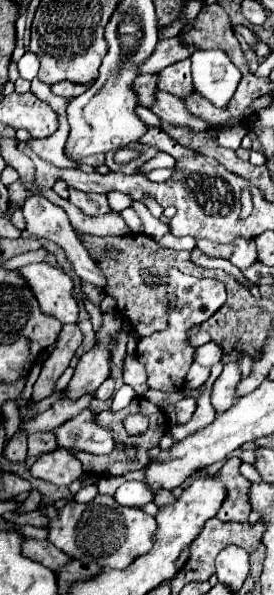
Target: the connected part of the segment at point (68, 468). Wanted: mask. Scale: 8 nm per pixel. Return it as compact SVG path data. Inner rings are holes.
M57 448L37 458L31 466L31 474L57 486L71 486L79 476L83 476L83 466L69 450Z

